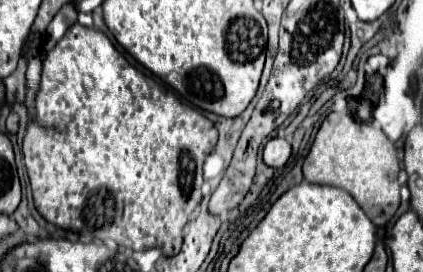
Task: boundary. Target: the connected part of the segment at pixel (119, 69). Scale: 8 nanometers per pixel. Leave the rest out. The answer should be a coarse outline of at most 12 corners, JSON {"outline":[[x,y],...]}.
{"outline":[[72,24],[22,142],[34,206],[180,250],[218,130]]}

